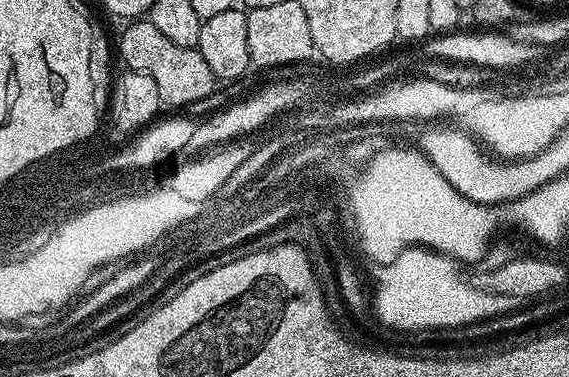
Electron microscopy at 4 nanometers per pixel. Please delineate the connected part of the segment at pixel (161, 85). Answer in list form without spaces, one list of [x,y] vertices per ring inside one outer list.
[[[145,17],[126,22],[122,27],[125,28],[121,31],[121,40],[115,43],[116,54],[117,51],[121,54],[128,70],[143,73],[155,81],[161,102],[166,108],[192,108],[214,91],[215,80],[211,69],[196,47],[175,45],[168,37],[163,37],[163,33],[159,33],[159,29],[155,29],[155,25],[151,25]]]

